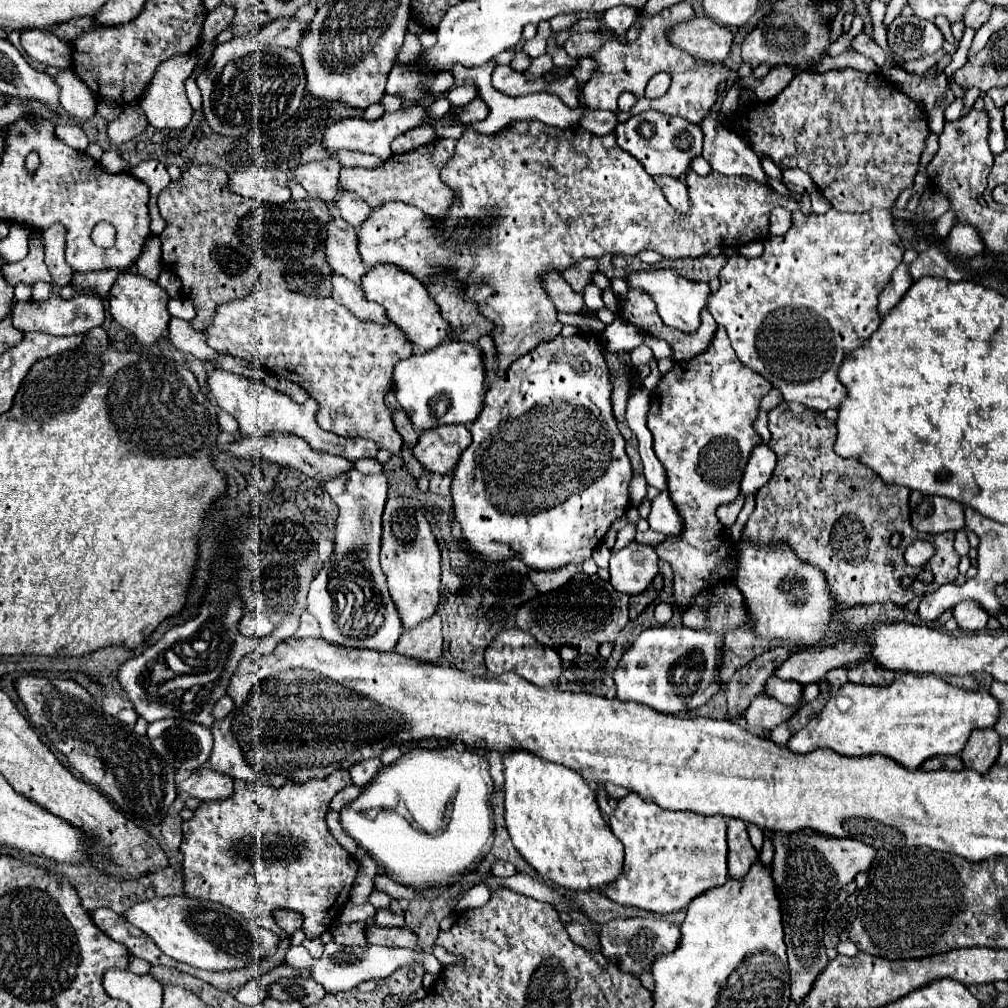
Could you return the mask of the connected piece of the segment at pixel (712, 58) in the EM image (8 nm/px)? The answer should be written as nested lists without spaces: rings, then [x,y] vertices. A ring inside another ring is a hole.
[[[695,17],[671,29],[671,43],[679,45],[695,59],[707,63],[723,63],[731,51],[733,33],[709,17]]]

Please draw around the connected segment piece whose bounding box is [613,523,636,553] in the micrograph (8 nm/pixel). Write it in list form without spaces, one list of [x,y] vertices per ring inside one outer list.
[[[628,523],[623,529],[618,532],[617,545],[613,547],[613,553],[625,547],[629,541],[633,541],[636,535],[636,526]]]

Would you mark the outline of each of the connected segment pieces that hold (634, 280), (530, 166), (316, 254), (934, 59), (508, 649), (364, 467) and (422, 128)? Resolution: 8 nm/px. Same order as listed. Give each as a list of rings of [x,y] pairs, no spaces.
[[[655,269],[655,271],[633,271],[627,277],[627,283],[631,287],[639,287],[643,291],[647,291],[653,301],[657,303],[657,311],[659,317],[669,325],[675,327],[683,333],[695,333],[701,325],[701,311],[707,307],[709,303],[709,285],[707,283],[697,283],[697,281],[689,281],[685,277],[681,277],[679,273],[671,271],[671,269]]]
[[[511,121],[509,125],[505,125],[503,129],[499,129],[493,135],[483,135],[483,133],[467,127],[463,131],[463,135],[457,139],[455,155],[441,169],[441,181],[445,185],[449,185],[453,189],[453,193],[455,193],[455,205],[451,207],[447,217],[443,217],[441,221],[435,221],[435,219],[427,217],[417,207],[404,204],[403,202],[385,203],[385,205],[377,207],[371,213],[371,219],[365,221],[363,227],[359,229],[359,253],[361,253],[361,259],[363,259],[365,267],[377,265],[377,263],[395,265],[395,267],[405,269],[407,273],[415,275],[419,281],[427,281],[427,283],[431,283],[433,277],[453,275],[455,273],[453,275],[455,281],[465,289],[461,293],[463,299],[471,301],[471,303],[477,303],[479,305],[479,313],[483,317],[487,317],[495,325],[493,331],[491,331],[491,337],[493,337],[495,349],[497,349],[497,363],[499,363],[497,377],[503,377],[513,361],[517,361],[519,357],[523,357],[529,351],[533,351],[539,343],[551,341],[551,339],[555,339],[561,333],[563,325],[559,323],[557,309],[555,309],[549,293],[545,291],[545,285],[543,285],[543,279],[541,279],[543,273],[547,273],[547,271],[563,273],[565,269],[569,269],[571,265],[575,265],[577,261],[581,261],[585,257],[601,259],[603,255],[637,255],[639,251],[645,251],[645,249],[651,249],[651,251],[657,251],[657,253],[661,253],[665,257],[677,259],[677,257],[701,257],[701,255],[705,255],[713,247],[733,249],[735,243],[737,243],[737,247],[743,247],[743,245],[747,245],[751,241],[763,241],[769,235],[769,215],[771,215],[773,207],[783,205],[791,213],[795,213],[799,209],[799,205],[795,201],[783,199],[783,195],[777,195],[777,193],[767,193],[767,187],[759,185],[757,181],[751,181],[751,179],[743,181],[741,177],[723,177],[721,173],[711,171],[707,177],[701,177],[701,175],[695,175],[695,173],[685,177],[687,187],[689,187],[689,195],[691,195],[691,211],[689,213],[677,213],[667,203],[667,199],[663,197],[663,193],[661,193],[659,185],[653,181],[653,177],[647,175],[643,165],[639,161],[635,161],[635,157],[631,157],[627,151],[623,151],[617,145],[615,134],[597,137],[597,135],[589,133],[587,129],[583,129],[583,127],[575,127],[575,131],[563,131],[563,129],[557,129],[557,127],[543,125],[541,121]]]
[[[209,165],[191,167],[183,171],[181,183],[169,183],[159,195],[159,211],[167,221],[165,231],[159,235],[163,243],[163,263],[181,279],[183,293],[195,305],[195,319],[189,321],[193,329],[205,331],[219,305],[237,297],[247,297],[253,289],[283,285],[291,291],[305,291],[311,297],[331,297],[333,269],[325,257],[327,223],[331,211],[323,201],[303,199],[287,203],[259,203],[249,197],[235,195],[229,189],[229,175]]]
[[[939,49],[936,53],[919,59],[913,59],[903,63],[903,68],[916,75],[925,74],[930,68],[937,65],[938,61],[946,54],[943,49]]]
[[[503,629],[493,643],[485,651],[485,665],[489,675],[501,675],[501,673],[517,673],[519,677],[527,679],[529,683],[545,689],[557,689],[559,687],[559,677],[563,675],[563,661],[557,653],[555,647],[541,645],[535,637],[521,629]]]
[[[359,459],[353,465],[355,469],[359,469],[361,473],[379,473],[381,471],[381,463],[377,463],[377,459]]]
[[[423,123],[423,125],[417,125],[401,135],[395,137],[395,141],[391,143],[391,151],[393,153],[407,153],[407,151],[413,151],[421,145],[427,145],[435,139],[435,129],[429,125],[429,123]]]

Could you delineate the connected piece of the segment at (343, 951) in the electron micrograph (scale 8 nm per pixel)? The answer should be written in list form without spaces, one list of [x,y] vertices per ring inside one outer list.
[[[327,943],[325,945],[325,953],[321,959],[313,959],[305,947],[289,947],[287,955],[285,955],[285,965],[293,967],[293,969],[305,969],[311,973],[311,977],[321,983],[325,987],[327,993],[339,993],[339,991],[349,991],[353,987],[357,987],[361,981],[367,979],[383,979],[391,973],[395,973],[399,967],[405,965],[413,965],[419,963],[425,973],[431,975],[439,975],[443,965],[433,957],[433,953],[413,953],[413,949],[389,949],[389,947],[379,947],[379,945],[369,945],[369,947],[345,947],[345,945],[337,945]]]

